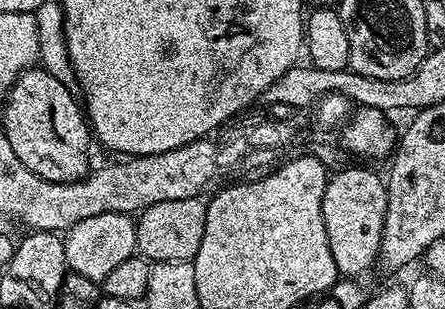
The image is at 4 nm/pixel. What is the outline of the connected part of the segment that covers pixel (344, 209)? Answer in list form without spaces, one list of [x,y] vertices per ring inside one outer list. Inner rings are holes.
[[[347,165],[335,170],[326,180],[322,212],[324,229],[328,233],[328,249],[332,249],[332,261],[342,277],[362,277],[362,274],[380,259],[384,213],[388,209],[388,197],[383,176],[366,167]]]

